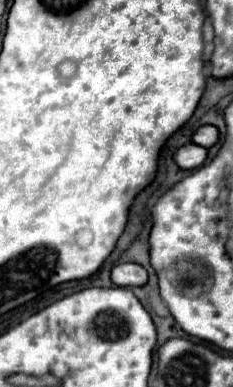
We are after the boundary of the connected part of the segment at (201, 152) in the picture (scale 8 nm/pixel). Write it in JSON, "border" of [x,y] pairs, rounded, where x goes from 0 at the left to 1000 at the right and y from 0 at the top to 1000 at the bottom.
{"border":[[[803,372],[803,377],[768,382],[751,398],[751,419],[785,439],[837,439],[837,434],[871,429],[880,408],[888,408],[888,382],[845,377],[845,372]]]}

